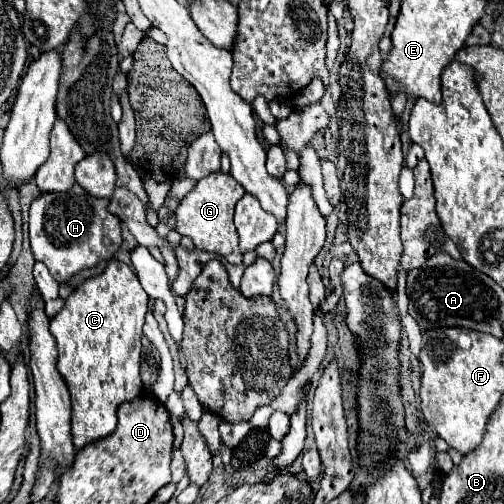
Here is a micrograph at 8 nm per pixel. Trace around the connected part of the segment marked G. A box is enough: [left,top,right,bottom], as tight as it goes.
[176,171,246,265]

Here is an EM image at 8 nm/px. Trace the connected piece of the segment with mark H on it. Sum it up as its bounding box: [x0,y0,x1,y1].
[30,185,122,283]

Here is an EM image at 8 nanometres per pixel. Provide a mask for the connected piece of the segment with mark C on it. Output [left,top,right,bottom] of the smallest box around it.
[50,259,148,449]

